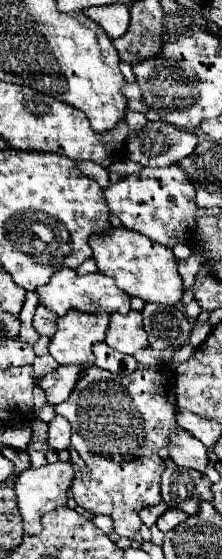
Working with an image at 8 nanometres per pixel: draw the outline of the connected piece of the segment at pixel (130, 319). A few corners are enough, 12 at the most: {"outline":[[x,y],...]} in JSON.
{"outline":[[112,314],[104,342],[124,354],[148,346],[142,314]]}

